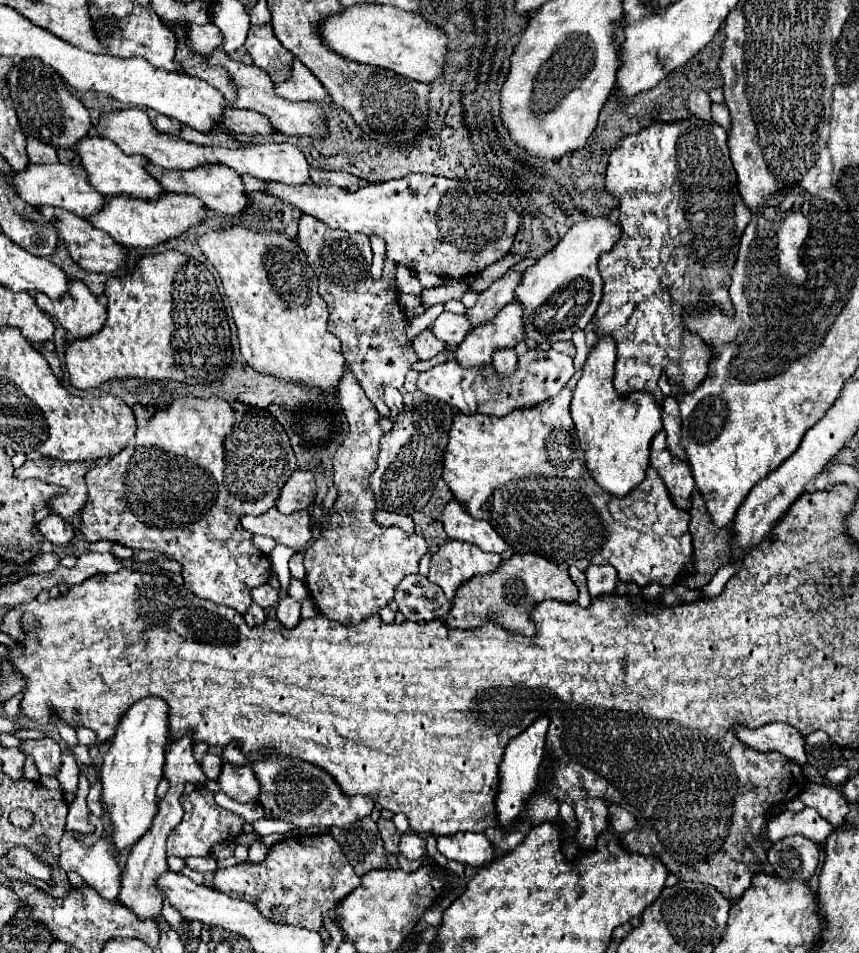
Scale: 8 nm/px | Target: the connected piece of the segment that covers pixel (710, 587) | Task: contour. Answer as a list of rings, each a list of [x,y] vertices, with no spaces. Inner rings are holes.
[[[731,564],[731,566],[723,566],[715,576],[713,576],[713,580],[711,580],[711,584],[707,584],[705,588],[703,588],[703,598],[713,598],[713,596],[717,596],[721,590],[723,590],[723,586],[725,586],[725,582],[735,574],[735,566]]]

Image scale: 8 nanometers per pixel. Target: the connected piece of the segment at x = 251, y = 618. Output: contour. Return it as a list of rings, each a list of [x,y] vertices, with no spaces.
[[[251,604],[247,608],[247,614],[243,614],[243,618],[245,618],[247,626],[259,626],[259,624],[265,622],[265,610],[259,608],[257,604]]]

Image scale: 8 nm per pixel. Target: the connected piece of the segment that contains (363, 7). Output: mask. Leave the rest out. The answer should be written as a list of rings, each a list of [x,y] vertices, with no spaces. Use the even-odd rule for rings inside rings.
[[[357,4],[341,14],[327,16],[319,26],[319,34],[331,50],[349,60],[387,68],[417,82],[433,84],[447,66],[445,54],[449,38],[443,28],[427,22],[421,14],[399,10],[395,6]]]

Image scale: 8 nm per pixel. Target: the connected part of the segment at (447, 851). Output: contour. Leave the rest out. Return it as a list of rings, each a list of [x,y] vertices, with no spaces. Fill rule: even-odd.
[[[483,832],[439,836],[437,848],[445,858],[457,860],[457,862],[469,864],[469,866],[483,866],[497,856],[495,846],[487,840],[487,836]]]

